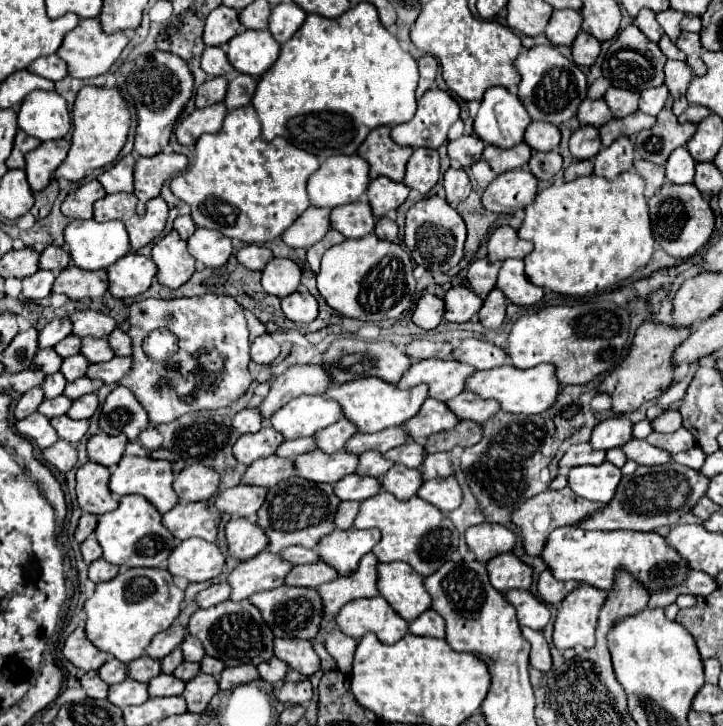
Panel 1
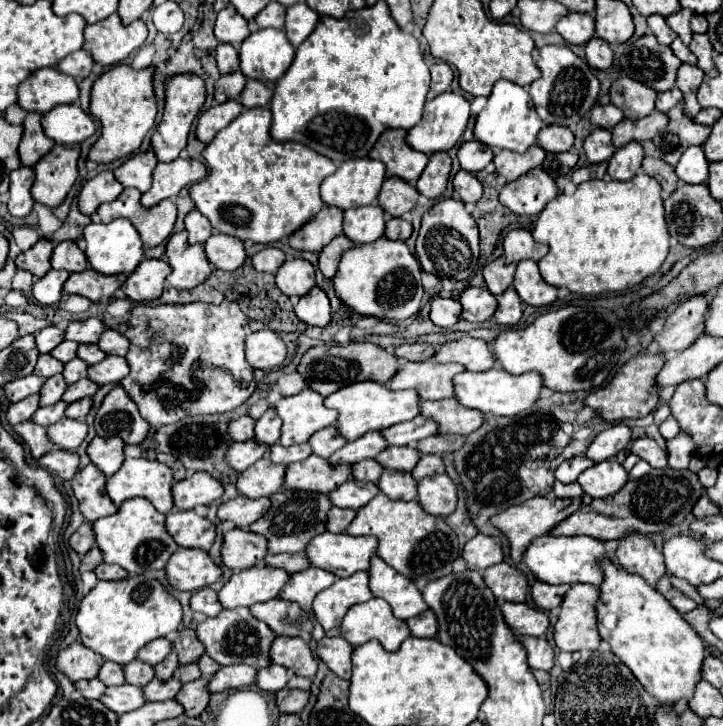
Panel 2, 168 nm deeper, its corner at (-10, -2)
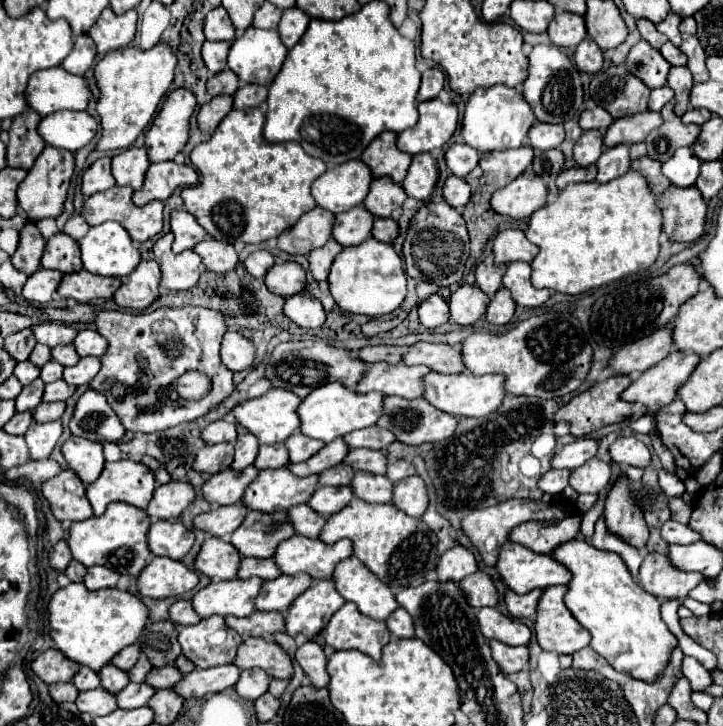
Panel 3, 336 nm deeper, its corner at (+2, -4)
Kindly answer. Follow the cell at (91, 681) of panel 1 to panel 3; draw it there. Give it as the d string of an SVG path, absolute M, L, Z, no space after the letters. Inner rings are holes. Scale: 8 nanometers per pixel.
M56 683L56 685L48 685L48 693L54 701L76 701L78 697L78 689L72 683Z

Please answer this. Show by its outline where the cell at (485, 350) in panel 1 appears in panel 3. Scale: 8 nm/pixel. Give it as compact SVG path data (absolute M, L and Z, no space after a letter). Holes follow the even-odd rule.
M414 343L404 349L406 365L426 365L438 373L462 373L464 363L458 347L444 343Z

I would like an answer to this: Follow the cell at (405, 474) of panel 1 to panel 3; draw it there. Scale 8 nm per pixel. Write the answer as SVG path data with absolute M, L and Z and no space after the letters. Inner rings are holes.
M356 471L350 489L356 497L366 503L390 503L392 501L392 481L384 475L372 475L364 471Z

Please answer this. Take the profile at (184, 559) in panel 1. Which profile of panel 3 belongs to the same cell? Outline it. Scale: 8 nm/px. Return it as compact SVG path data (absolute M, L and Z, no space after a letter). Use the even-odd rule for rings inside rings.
M152 557L152 561L140 571L136 589L150 599L166 599L182 595L198 585L198 575L184 567L180 561L168 557Z

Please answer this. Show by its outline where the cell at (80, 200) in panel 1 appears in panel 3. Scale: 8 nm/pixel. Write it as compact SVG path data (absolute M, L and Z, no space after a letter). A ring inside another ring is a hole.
M100 157L98 161L94 161L90 165L90 169L84 173L84 181L82 181L82 193L86 197L98 193L98 191L106 191L110 187L114 187L114 177L110 173L110 161L112 157Z

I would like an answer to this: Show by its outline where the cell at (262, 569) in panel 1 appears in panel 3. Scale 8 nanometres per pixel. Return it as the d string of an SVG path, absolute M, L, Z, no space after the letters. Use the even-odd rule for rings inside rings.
M232 579L232 581L210 581L192 597L194 611L206 619L210 615L234 615L246 617L254 611L254 599L260 591L262 579Z

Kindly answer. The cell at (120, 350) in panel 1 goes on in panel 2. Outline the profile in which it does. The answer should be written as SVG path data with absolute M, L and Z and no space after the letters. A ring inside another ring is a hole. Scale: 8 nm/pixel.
M114 329L104 331L104 335L102 335L102 339L100 339L98 345L108 355L120 355L120 357L124 357L128 353L128 339L122 333L114 331Z

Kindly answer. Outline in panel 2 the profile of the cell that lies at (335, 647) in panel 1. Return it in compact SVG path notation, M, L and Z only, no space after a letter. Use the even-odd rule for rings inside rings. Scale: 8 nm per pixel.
M324 637L318 643L318 657L328 665L328 669L332 673L336 673L342 679L350 679L352 677L352 651L354 647L344 639L344 637Z

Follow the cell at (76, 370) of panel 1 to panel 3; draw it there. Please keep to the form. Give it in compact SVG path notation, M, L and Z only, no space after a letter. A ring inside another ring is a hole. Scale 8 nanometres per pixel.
M48 361L48 365L44 365L44 367L40 369L40 379L42 379L44 383L52 383L52 381L56 381L56 379L62 379L62 371L64 371L64 367L62 367L60 363Z

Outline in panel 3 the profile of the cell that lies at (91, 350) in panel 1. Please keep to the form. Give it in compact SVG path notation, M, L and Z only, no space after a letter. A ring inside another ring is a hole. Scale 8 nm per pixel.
M56 345L52 347L52 359L68 367L68 365L76 365L80 355L76 355L76 349L72 345Z

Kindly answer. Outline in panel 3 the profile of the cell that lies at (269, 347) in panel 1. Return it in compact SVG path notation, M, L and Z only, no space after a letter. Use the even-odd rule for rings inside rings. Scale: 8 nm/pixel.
M226 331L224 339L222 339L222 347L220 347L220 357L222 363L230 369L230 371L242 371L246 367L254 365L254 345L252 341L248 341L242 333L236 331Z

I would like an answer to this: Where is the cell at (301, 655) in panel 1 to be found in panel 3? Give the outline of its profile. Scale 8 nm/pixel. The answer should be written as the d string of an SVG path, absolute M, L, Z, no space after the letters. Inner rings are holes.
M248 637L242 641L240 649L236 651L234 665L238 669L264 669L270 677L290 679L292 677L292 661L284 649L280 649L274 641Z

